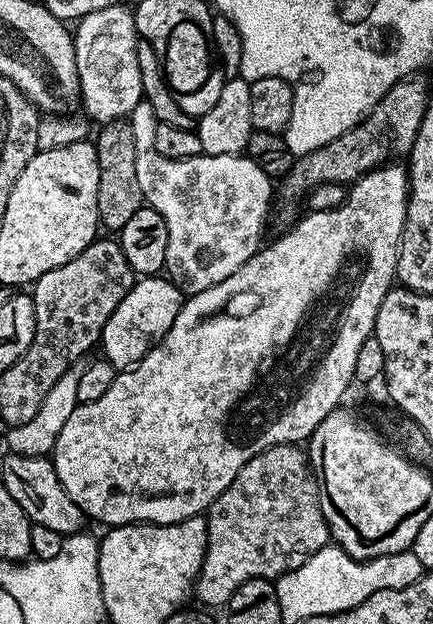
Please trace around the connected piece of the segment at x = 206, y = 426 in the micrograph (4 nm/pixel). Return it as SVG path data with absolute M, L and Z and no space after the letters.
M396 161L376 167L347 188L341 207L308 211L305 219L298 220L285 235L278 236L272 244L269 242L261 246L256 255L250 257L242 269L238 269L238 273L226 277L226 281L218 281L218 285L202 293L187 296L181 302L178 317L174 317L174 325L170 325L166 337L162 337L162 341L152 347L135 367L121 370L114 385L110 385L110 389L106 389L98 401L76 406L74 413L70 413L66 420L62 433L58 433L58 441L50 458L70 501L80 506L89 520L108 523L104 525L109 528L127 523L177 523L207 512L213 501L228 488L230 481L238 477L242 465L246 465L246 461L258 453L279 443L300 445L311 439L314 429L322 425L322 421L334 408L341 406L343 399L340 398L347 393L348 386L354 383L352 374L358 349L362 341L373 338L382 297L386 297L386 293L392 290L396 279L396 257L400 253L400 234L404 232L407 208L407 170Z

